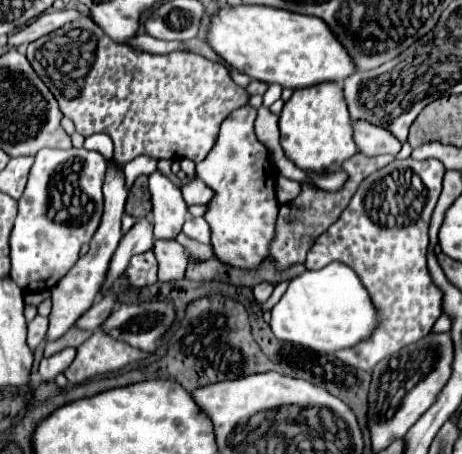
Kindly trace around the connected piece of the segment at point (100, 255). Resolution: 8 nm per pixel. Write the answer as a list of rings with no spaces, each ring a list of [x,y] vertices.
[[[110,160],[106,180],[104,180],[104,214],[102,214],[102,222],[100,222],[96,234],[90,240],[90,250],[88,250],[88,254],[80,256],[80,260],[70,268],[70,272],[56,284],[56,288],[52,288],[52,312],[50,312],[50,326],[48,326],[48,334],[46,334],[48,340],[56,340],[62,334],[66,334],[74,326],[74,322],[94,304],[96,296],[100,294],[104,280],[106,280],[108,264],[110,264],[112,254],[116,252],[118,242],[122,238],[120,220],[124,214],[126,196],[128,196],[128,192],[124,186],[124,174],[116,166],[116,162]]]

